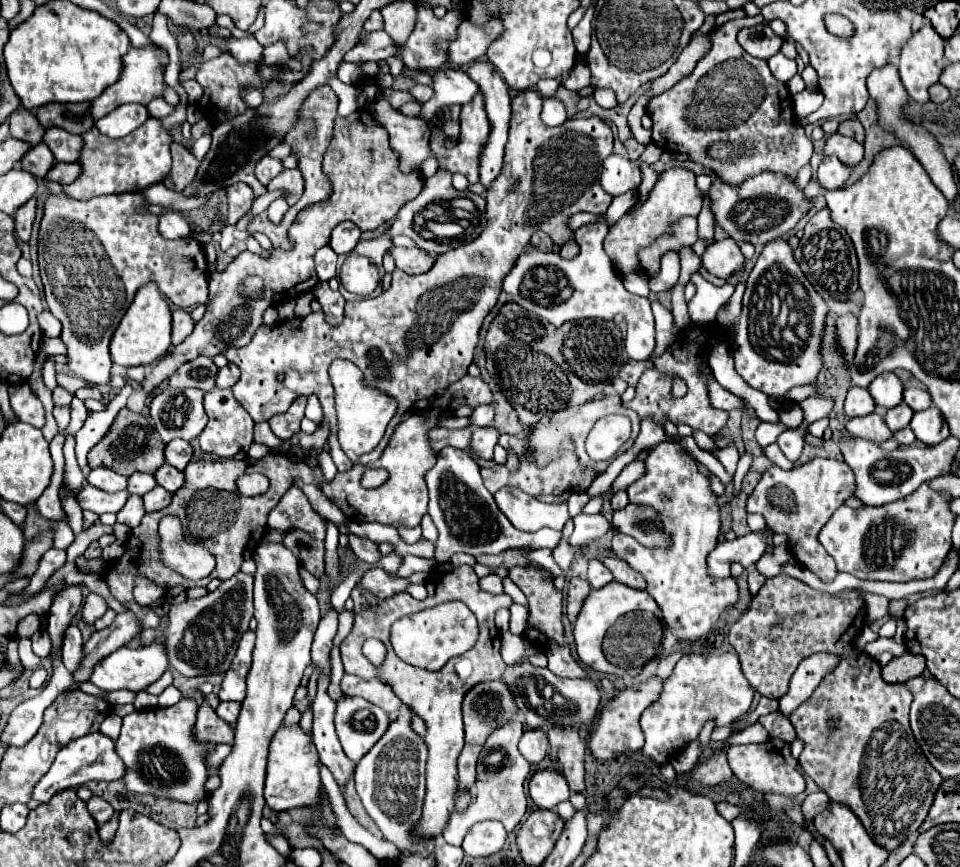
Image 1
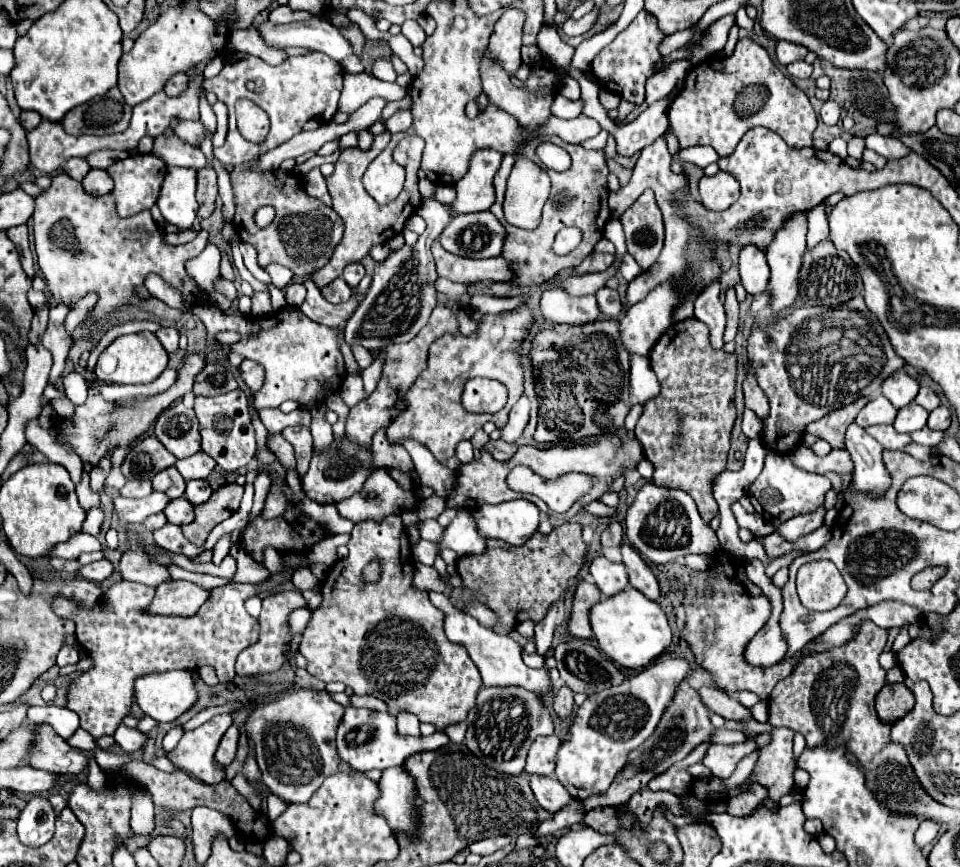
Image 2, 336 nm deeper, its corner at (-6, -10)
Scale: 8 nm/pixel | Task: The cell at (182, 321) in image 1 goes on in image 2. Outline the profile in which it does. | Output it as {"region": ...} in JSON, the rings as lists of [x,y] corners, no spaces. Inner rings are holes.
{"region":[[[161,327],[157,331],[157,337],[167,353],[173,353],[179,349],[179,331],[175,327]]]}

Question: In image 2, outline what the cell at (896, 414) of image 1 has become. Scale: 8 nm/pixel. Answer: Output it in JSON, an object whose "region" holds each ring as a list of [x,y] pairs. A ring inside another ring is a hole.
{"region":[[[909,403],[907,407],[903,407],[899,413],[897,413],[897,419],[893,423],[895,431],[897,433],[913,433],[913,431],[919,431],[927,425],[927,411],[923,407],[919,407],[917,403]]]}

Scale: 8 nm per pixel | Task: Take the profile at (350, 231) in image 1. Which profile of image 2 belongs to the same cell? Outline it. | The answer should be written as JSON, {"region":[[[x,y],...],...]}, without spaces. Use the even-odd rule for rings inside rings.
{"region":[[[347,263],[345,269],[343,269],[343,275],[341,275],[341,277],[347,281],[349,287],[355,289],[355,287],[359,285],[359,281],[365,277],[365,269],[363,269],[361,263]]]}

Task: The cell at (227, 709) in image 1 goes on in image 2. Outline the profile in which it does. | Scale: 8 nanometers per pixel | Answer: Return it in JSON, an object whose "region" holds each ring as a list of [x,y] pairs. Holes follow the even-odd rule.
{"region":[[[231,725],[225,731],[225,735],[223,735],[223,739],[221,739],[219,747],[217,747],[217,753],[215,753],[215,759],[221,765],[229,765],[233,761],[235,751],[237,751],[237,741],[239,741],[239,729],[235,725]]]}

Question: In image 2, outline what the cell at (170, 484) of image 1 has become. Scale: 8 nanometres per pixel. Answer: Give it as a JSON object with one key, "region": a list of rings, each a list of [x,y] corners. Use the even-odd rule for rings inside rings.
{"region":[[[189,481],[187,483],[187,489],[185,489],[185,497],[193,503],[193,505],[199,505],[203,501],[207,501],[211,497],[211,487],[207,485],[207,481]]]}

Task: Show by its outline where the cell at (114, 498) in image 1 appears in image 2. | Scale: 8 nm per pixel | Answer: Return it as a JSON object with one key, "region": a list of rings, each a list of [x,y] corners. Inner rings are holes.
{"region":[[[153,491],[149,497],[143,497],[143,499],[117,497],[113,501],[119,519],[127,525],[139,525],[141,521],[145,521],[145,517],[149,517],[153,513],[161,513],[167,503],[169,503],[169,497],[165,497],[165,493],[157,493],[157,491]]]}

